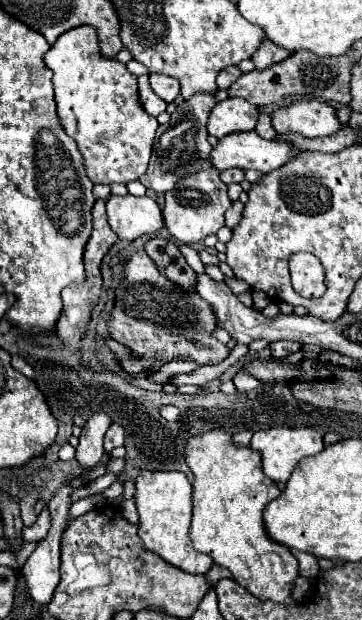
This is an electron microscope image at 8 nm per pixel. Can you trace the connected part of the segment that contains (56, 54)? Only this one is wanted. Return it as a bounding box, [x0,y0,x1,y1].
[44,25,158,185]

